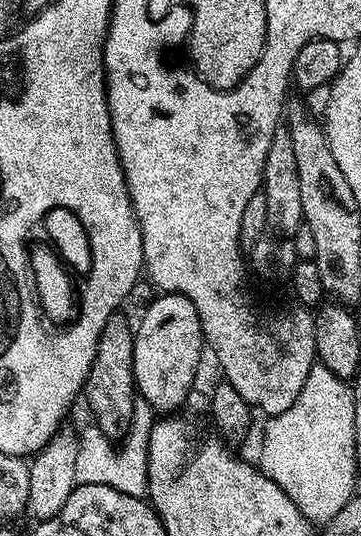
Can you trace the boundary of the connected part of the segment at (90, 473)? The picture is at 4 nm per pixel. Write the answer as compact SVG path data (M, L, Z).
M138 398L134 401L130 428L119 444L109 440L96 426L81 429L76 450L76 478L79 484L112 486L112 490L120 490L120 494L145 497L150 486L148 442L154 429L155 419L154 407L148 401Z

